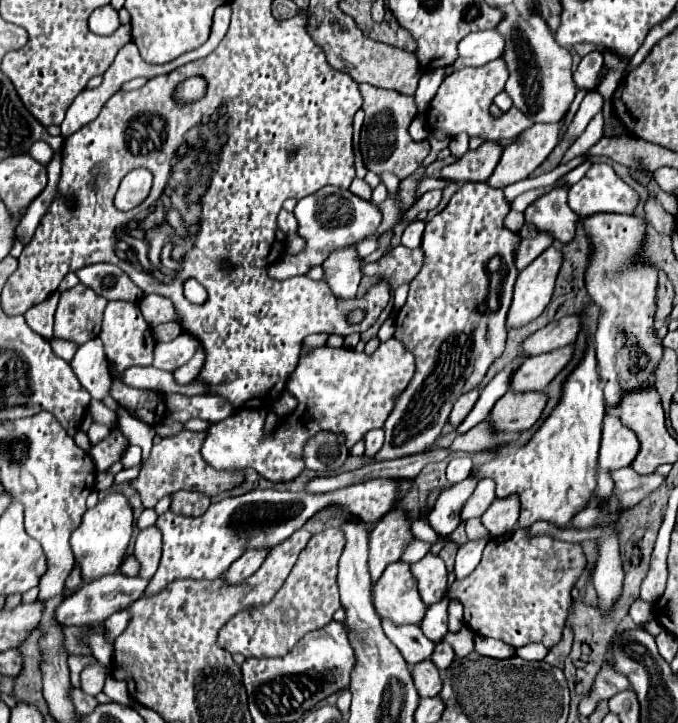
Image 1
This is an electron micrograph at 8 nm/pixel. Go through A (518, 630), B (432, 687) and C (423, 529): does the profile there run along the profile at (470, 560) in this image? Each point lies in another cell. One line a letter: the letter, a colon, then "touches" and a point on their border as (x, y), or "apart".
A: touches (478, 563)
B: apart
C: apart

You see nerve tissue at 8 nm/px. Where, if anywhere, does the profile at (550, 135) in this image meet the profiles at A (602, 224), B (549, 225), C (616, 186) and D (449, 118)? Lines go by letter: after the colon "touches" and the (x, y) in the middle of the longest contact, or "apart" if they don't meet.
A: apart
B: apart
C: apart
D: touches (526, 129)

